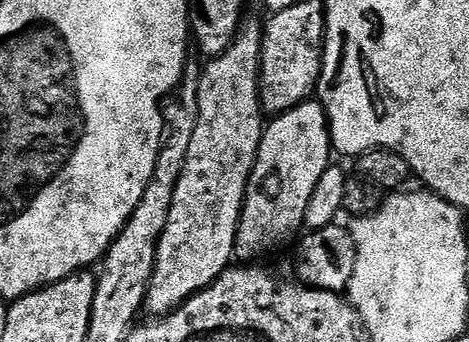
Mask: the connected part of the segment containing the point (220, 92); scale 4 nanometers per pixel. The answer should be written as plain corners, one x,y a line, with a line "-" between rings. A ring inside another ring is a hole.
246,19
237,26
232,44
222,54
209,58
205,62
208,64
203,64
200,82
196,85
198,113
194,137
190,137
190,145
186,149
186,159
174,189
174,201
166,217
166,229
162,229
160,240
156,243
156,264
148,282
146,307
156,317
175,311
189,296
208,287
228,270
234,259
236,224
240,222
240,211
244,208
248,174
252,171
266,126
260,106
260,46
264,32
261,20

